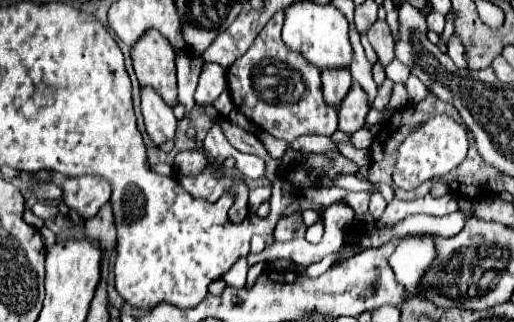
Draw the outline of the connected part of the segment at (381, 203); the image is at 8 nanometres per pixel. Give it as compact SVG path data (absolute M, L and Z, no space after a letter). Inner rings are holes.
M374 192L372 198L370 198L370 208L368 208L368 212L374 216L374 220L378 220L384 210L386 210L386 200L382 198L380 192Z

